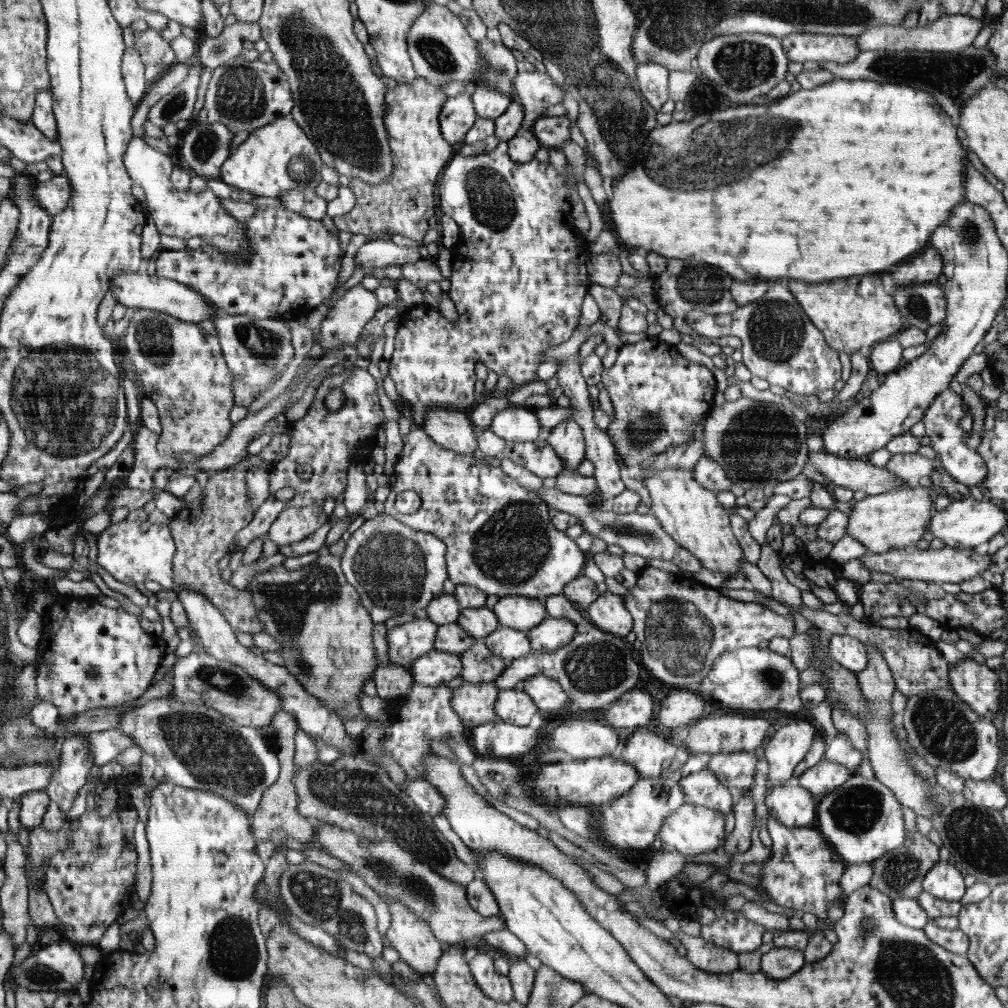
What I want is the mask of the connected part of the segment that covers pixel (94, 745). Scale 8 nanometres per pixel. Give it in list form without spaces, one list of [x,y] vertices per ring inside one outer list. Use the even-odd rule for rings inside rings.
[[[117,728],[88,733],[88,748],[96,766],[104,766],[114,760],[120,752],[136,744],[134,738],[128,738],[126,732]]]

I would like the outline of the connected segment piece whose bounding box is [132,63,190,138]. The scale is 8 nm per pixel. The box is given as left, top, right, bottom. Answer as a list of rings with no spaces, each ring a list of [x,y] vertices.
[[[176,63],[168,67],[168,71],[161,78],[154,82],[149,88],[149,95],[140,101],[139,110],[136,111],[135,118],[132,119],[132,127],[135,128],[136,136],[143,138],[143,123],[147,120],[150,106],[154,106],[156,102],[166,97],[172,90],[178,87],[188,76],[189,64]]]

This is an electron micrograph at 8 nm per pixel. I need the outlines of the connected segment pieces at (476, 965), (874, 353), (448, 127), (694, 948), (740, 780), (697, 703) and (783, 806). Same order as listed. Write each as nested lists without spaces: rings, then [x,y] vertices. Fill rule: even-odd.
[[[478,953],[469,961],[471,976],[475,984],[490,997],[491,1000],[509,1004],[514,1000],[514,990],[507,976],[495,972],[493,958],[485,953]]]
[[[893,337],[878,342],[866,354],[872,370],[881,378],[896,371],[904,364],[903,350],[904,348],[902,348],[896,337]]]
[[[468,90],[458,96],[450,96],[444,101],[443,110],[440,111],[439,124],[444,139],[448,142],[458,146],[464,144],[467,132],[479,118],[472,101],[473,97]]]
[[[681,929],[673,933],[685,948],[684,955],[700,970],[720,975],[739,971],[739,953],[716,946],[702,937],[688,935]]]
[[[721,752],[710,756],[706,770],[714,773],[718,780],[734,793],[738,800],[744,790],[750,789],[754,781],[754,768],[758,758],[749,752]]]
[[[686,689],[672,690],[662,700],[658,711],[657,722],[664,724],[665,728],[678,728],[684,724],[697,722],[704,714],[705,700],[698,694]]]
[[[776,784],[765,797],[769,814],[790,828],[815,825],[817,803],[808,790],[798,784]]]

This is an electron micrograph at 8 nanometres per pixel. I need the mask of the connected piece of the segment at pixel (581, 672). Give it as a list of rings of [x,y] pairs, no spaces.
[[[562,594],[547,596],[542,599],[547,611],[554,616],[572,620],[576,624],[576,633],[569,644],[556,651],[532,651],[522,658],[508,663],[503,674],[494,683],[500,691],[508,690],[517,683],[534,675],[544,675],[558,680],[568,695],[568,702],[573,710],[598,710],[603,712],[614,703],[620,695],[634,689],[638,680],[638,662],[632,656],[630,646],[615,635],[600,631],[591,624],[585,612],[577,608]]]

